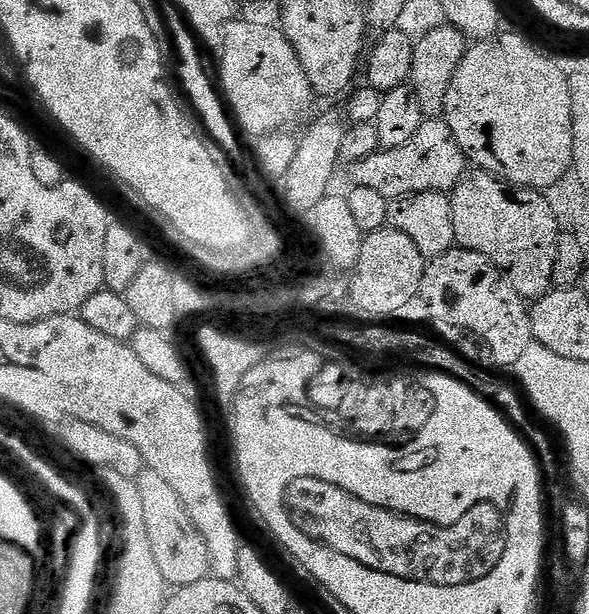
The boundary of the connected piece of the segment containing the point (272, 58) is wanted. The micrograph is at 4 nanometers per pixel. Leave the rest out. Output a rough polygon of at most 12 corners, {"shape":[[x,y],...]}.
{"shape":[[236,18],[219,60],[244,133],[286,129],[311,83],[278,27]]}

